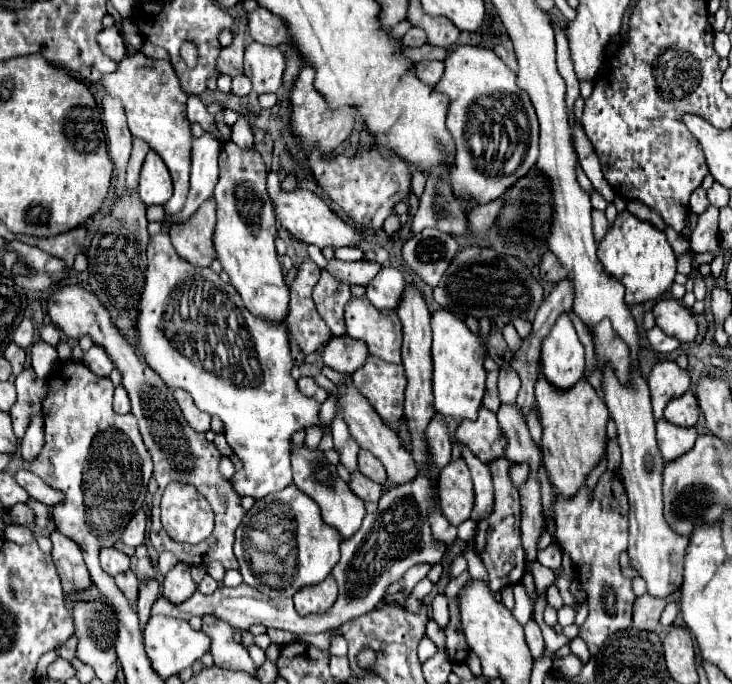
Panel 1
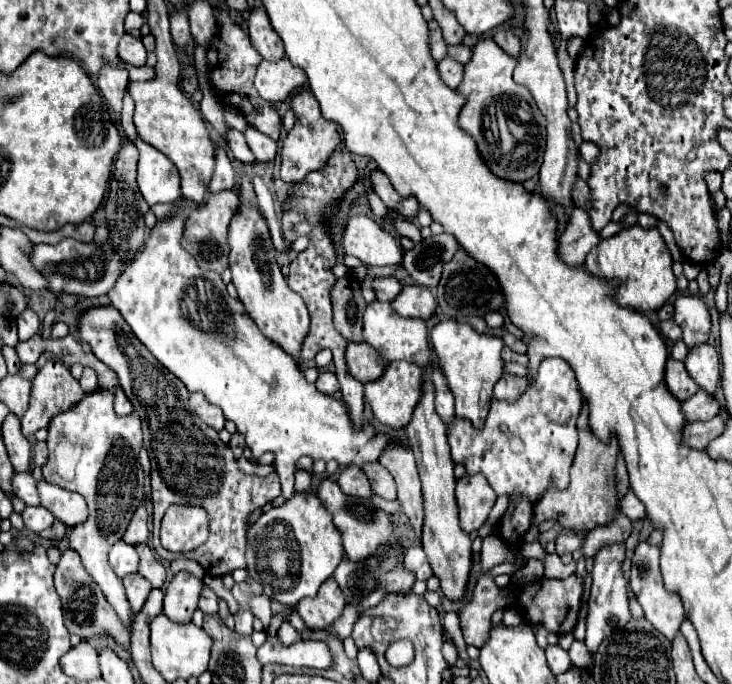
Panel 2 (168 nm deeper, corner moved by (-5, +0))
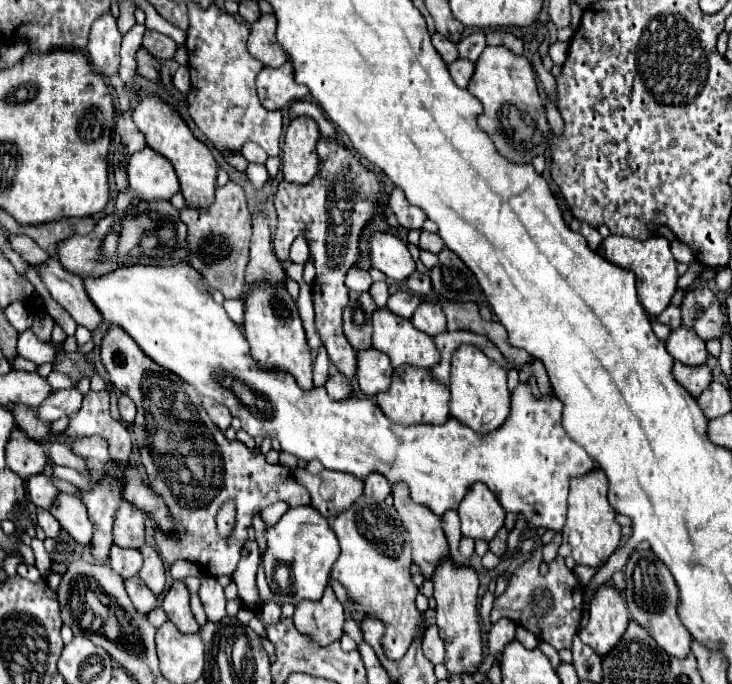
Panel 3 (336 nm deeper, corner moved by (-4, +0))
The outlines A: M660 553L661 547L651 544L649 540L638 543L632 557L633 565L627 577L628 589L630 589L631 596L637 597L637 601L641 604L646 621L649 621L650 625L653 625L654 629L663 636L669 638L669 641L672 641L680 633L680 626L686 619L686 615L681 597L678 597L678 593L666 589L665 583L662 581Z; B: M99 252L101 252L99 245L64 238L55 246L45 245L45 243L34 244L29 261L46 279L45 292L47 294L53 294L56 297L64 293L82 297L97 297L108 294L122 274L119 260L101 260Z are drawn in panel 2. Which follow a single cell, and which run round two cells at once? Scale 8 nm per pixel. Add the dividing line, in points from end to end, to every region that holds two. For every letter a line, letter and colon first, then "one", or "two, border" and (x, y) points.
A: one
B: one

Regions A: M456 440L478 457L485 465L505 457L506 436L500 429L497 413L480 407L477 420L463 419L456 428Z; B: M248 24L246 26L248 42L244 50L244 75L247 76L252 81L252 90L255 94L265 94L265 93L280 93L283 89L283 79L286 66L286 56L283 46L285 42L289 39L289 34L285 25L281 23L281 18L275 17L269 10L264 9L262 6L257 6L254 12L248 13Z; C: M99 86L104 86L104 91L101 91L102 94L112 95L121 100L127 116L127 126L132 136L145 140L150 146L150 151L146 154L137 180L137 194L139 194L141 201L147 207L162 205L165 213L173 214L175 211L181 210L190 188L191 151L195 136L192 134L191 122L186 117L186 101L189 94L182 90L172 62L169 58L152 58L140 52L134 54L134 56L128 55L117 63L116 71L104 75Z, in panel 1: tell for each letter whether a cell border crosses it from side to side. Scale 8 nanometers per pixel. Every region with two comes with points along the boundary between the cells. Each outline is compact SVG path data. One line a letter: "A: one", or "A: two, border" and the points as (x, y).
A: one
B: two, border (249, 40), (267, 46), (281, 47)
C: two, border (150, 149), (165, 164), (172, 183), (172, 194), (169, 200), (162, 206)

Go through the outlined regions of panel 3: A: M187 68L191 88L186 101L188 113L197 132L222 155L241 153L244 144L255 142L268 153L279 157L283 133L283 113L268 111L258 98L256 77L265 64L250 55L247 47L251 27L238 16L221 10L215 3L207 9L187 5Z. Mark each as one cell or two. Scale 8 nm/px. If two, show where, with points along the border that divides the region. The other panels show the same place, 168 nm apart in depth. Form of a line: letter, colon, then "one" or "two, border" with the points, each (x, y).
A: one

